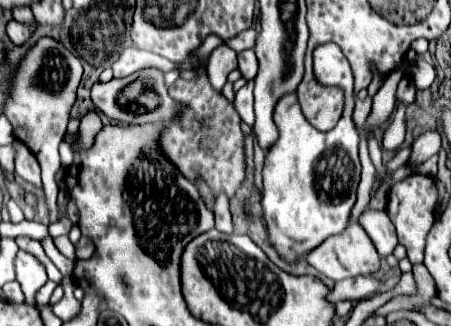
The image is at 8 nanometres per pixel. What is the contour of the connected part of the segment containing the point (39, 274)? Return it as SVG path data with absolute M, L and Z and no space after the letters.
M18 255L16 257L16 281L22 285L26 303L34 305L34 293L48 281L42 261L38 261L34 255Z

